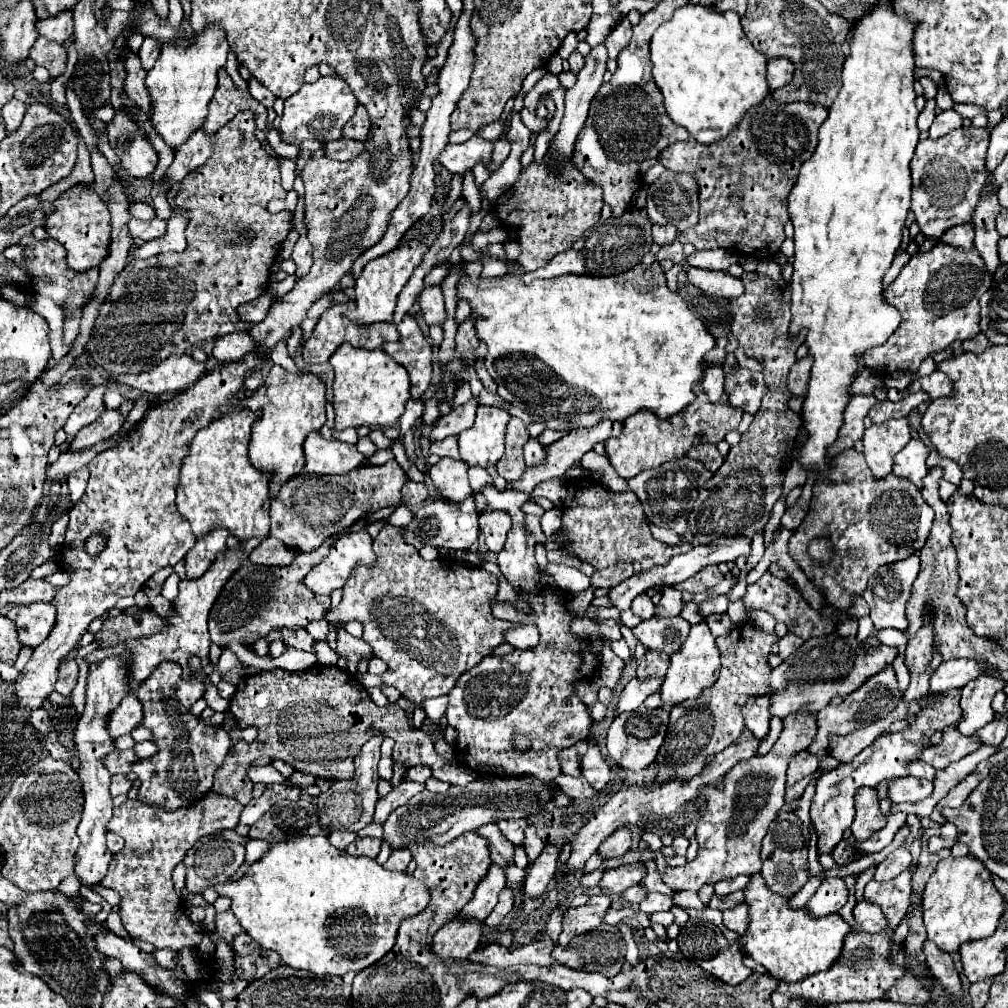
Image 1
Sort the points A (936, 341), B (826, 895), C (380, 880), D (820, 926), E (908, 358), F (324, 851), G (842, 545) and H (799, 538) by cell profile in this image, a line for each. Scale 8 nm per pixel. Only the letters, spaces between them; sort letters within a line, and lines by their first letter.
A E
B
C F
D
G H

